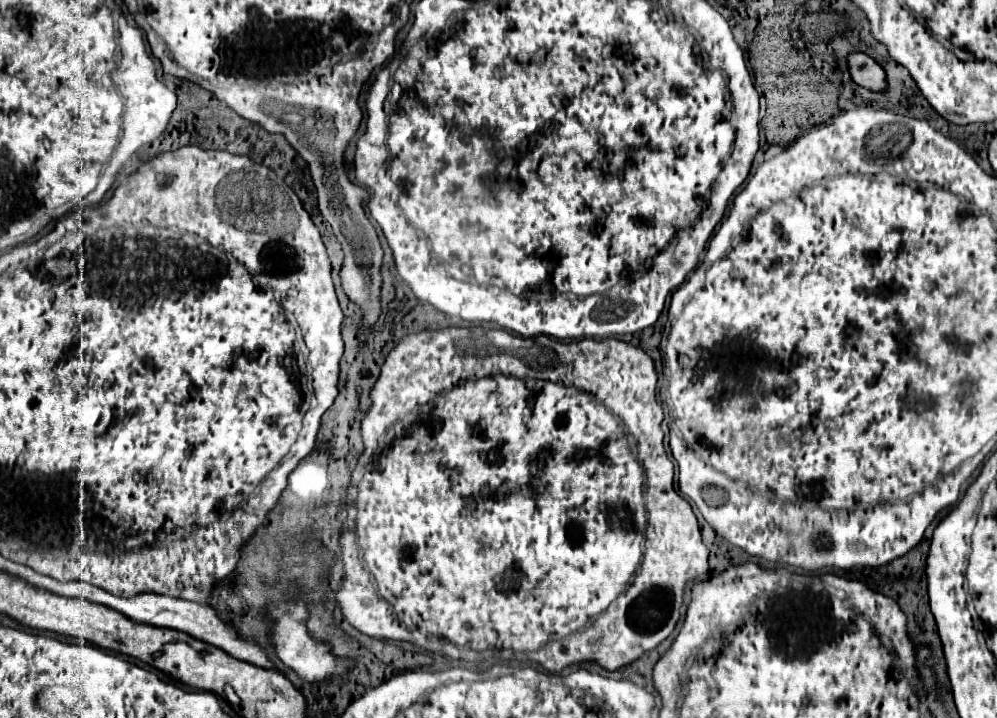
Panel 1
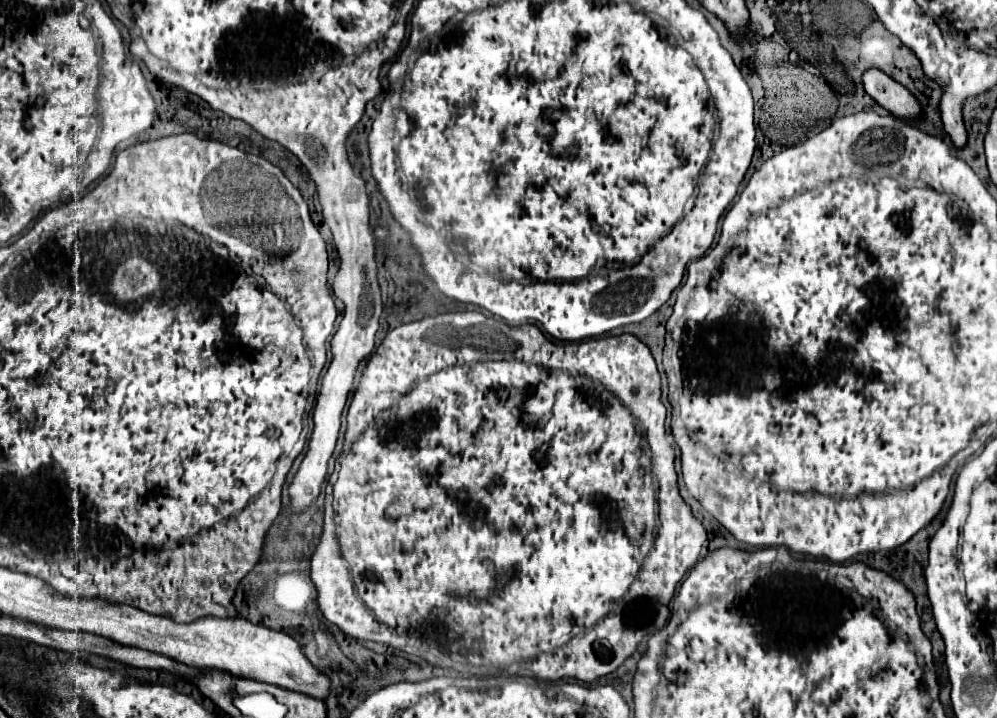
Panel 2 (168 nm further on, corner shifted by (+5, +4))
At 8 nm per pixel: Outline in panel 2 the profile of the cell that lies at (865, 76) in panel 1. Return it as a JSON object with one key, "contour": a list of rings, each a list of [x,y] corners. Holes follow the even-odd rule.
{"contour":[[[867,69],[861,77],[867,95],[871,95],[881,107],[891,111],[895,117],[917,117],[921,107],[917,99],[889,75],[879,69]]]}

